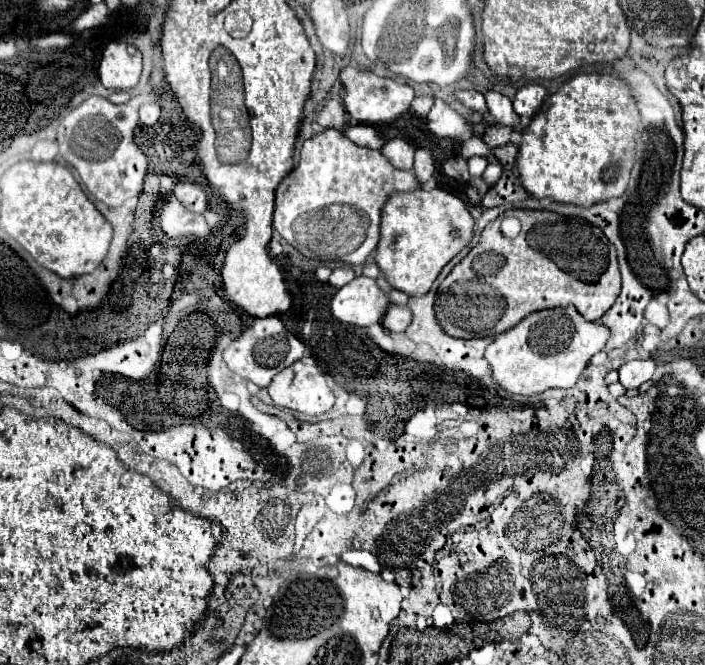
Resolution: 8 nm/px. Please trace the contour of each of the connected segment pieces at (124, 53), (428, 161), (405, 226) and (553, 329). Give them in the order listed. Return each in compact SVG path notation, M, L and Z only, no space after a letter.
M124 39L110 41L102 53L98 73L102 85L112 91L132 89L142 73L142 53Z
M418 148L415 152L413 164L418 182L423 184L430 179L430 168L436 168L430 152L425 148Z
M418 187L410 193L392 193L382 209L376 265L394 289L410 297L422 297L428 293L442 267L472 241L472 231L474 217L470 207L440 187L430 191Z
M554 307L554 309L544 309L530 313L526 319L522 319L518 325L512 329L500 333L494 337L494 341L486 347L486 359L492 367L492 377L494 381L504 387L510 393L520 393L520 395L534 395L542 393L552 387L574 387L574 383L580 379L582 371L586 369L588 361L592 359L594 353L602 351L610 339L610 327L602 325L600 321L588 321L584 319L576 307Z

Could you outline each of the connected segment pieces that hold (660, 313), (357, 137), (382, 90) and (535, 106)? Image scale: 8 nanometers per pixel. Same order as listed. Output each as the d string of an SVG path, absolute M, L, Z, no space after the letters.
M650 303L644 315L646 315L646 319L648 319L652 325L658 325L660 329L662 329L662 327L668 323L668 311L664 313L664 307L662 307L662 305Z
M348 125L344 129L344 135L354 141L360 147L370 147L370 149L380 149L384 145L384 139L376 133L376 129L372 125Z
M354 61L348 63L348 67L340 73L340 81L344 83L344 105L346 111L350 113L352 119L360 123L382 123L396 119L404 111L408 111L412 99L414 99L414 89L406 83L396 83L390 77L380 77L376 73L360 69Z
M538 83L524 85L522 89L518 89L518 93L514 97L514 111L522 119L532 119L540 111L546 95L548 95L548 91Z

